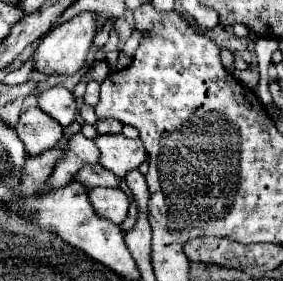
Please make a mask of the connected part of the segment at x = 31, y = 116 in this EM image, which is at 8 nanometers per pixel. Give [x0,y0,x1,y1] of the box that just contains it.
[16,109,62,157]

